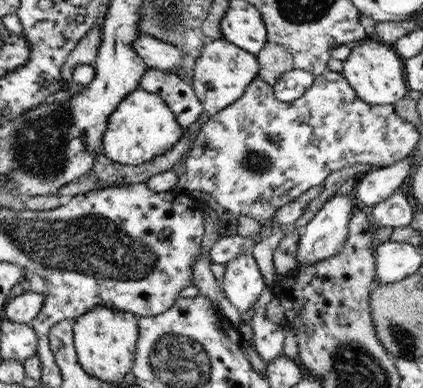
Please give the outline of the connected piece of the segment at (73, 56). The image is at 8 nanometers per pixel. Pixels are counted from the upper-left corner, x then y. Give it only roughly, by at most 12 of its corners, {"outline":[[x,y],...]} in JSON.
{"outline":[[92,27],[60,68],[64,82],[80,64],[94,66],[101,30]]}

